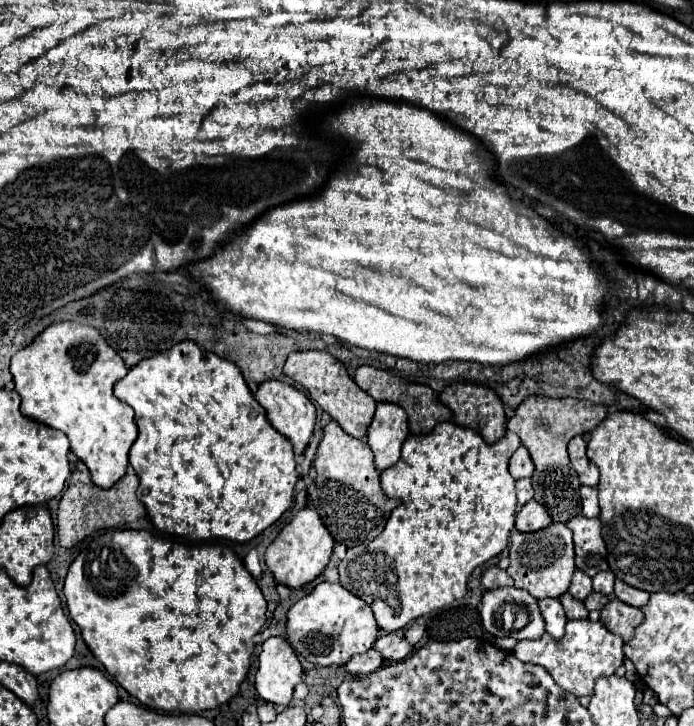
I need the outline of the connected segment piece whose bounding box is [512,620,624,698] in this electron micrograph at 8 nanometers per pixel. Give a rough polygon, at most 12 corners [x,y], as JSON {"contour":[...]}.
{"contour":[[574,620],[512,652],[544,666],[564,692],[592,694],[624,664],[624,640]]}

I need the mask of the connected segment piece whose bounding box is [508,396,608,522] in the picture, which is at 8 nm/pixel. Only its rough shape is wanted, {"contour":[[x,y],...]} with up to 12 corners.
{"contour":[[532,396],[508,430],[528,448],[536,500],[554,522],[582,512],[566,446],[608,414]]}

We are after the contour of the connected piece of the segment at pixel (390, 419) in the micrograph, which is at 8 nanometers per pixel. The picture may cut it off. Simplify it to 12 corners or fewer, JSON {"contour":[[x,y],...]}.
{"contour":[[378,404],[368,446],[380,472],[400,460],[406,412]]}

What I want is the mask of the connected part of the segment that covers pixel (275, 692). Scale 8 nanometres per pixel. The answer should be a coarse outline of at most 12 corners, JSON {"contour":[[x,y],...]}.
{"contour":[[286,638],[262,644],[256,692],[288,706],[302,666]]}

